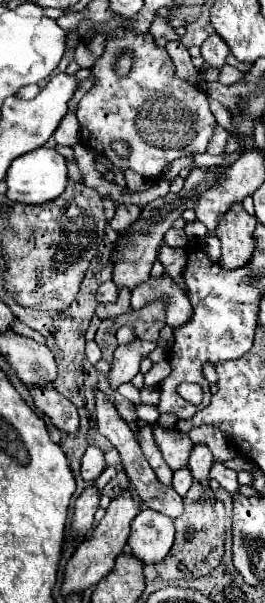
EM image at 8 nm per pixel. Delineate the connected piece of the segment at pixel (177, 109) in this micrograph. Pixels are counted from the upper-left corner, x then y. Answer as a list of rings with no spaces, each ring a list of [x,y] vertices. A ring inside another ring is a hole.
[[[119,27],[107,31],[103,55],[93,63],[91,77],[95,79],[95,85],[85,93],[77,107],[81,143],[85,147],[105,155],[119,169],[133,169],[147,181],[161,179],[165,165],[173,159],[205,151],[215,129],[215,117],[209,111],[207,97],[203,91],[175,77],[175,65],[169,53],[157,47],[155,37],[149,31],[133,33]],[[123,49],[135,53],[135,67],[127,77],[117,77],[113,73],[113,61]],[[113,141],[125,141],[129,157],[119,157],[111,147]]]

